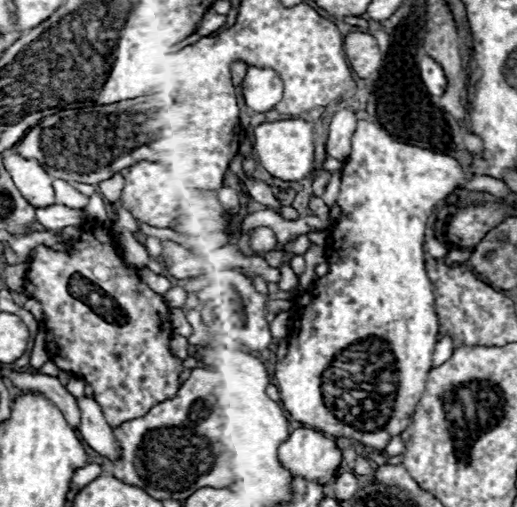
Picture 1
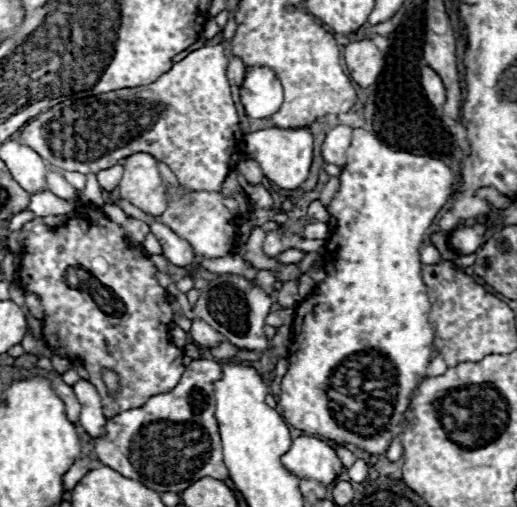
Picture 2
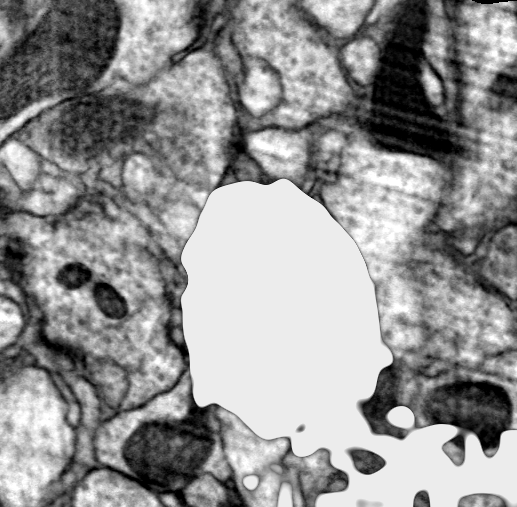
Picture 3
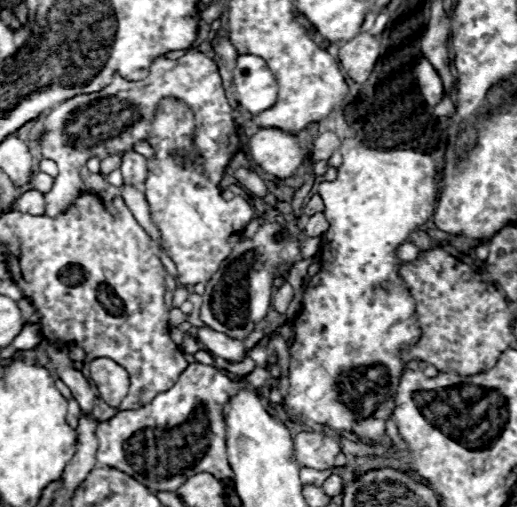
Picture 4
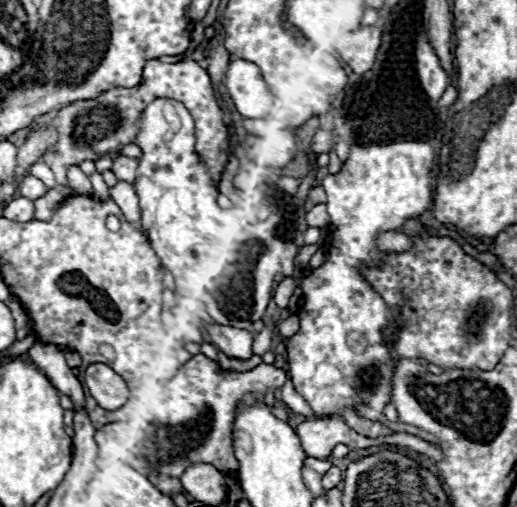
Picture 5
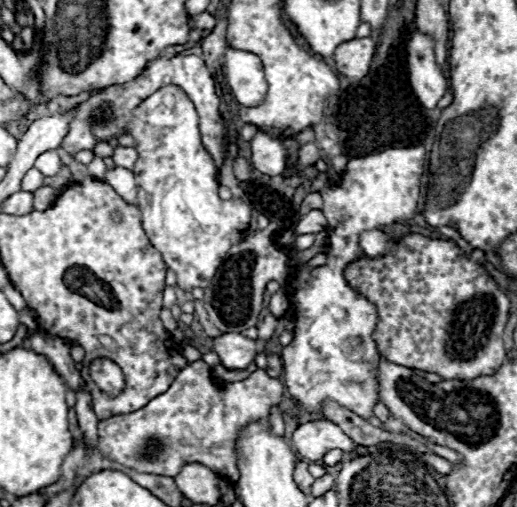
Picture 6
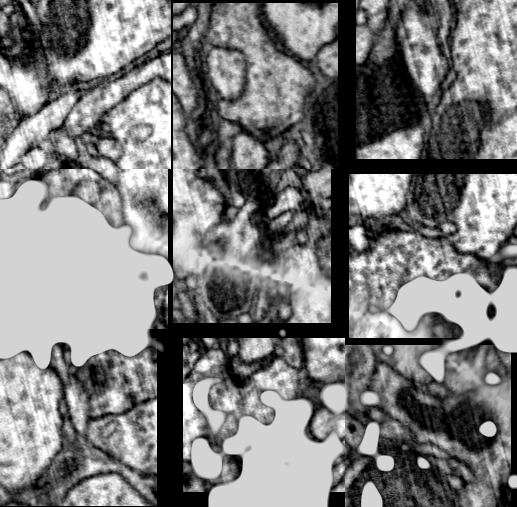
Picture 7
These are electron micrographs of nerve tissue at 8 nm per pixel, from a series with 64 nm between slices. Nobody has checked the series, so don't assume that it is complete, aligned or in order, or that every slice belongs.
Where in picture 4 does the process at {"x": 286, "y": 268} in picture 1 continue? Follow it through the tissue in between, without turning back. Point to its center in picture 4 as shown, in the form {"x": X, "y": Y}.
{"x": 281, "y": 301}

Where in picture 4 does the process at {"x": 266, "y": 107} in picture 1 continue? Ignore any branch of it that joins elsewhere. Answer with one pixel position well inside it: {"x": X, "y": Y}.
{"x": 257, "y": 87}

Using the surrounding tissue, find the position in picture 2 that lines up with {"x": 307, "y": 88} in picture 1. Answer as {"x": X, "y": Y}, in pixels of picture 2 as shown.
{"x": 308, "y": 97}

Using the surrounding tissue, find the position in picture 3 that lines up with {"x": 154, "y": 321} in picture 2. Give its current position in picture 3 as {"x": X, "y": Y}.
{"x": 154, "y": 321}

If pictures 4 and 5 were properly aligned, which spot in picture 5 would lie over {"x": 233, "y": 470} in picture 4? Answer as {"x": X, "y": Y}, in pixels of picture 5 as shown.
{"x": 237, "y": 463}

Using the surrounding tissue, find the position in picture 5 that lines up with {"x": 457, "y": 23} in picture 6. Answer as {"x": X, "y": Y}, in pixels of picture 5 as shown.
{"x": 461, "y": 16}

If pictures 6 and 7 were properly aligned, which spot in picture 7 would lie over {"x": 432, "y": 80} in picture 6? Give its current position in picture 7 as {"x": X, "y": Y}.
{"x": 434, "y": 65}

